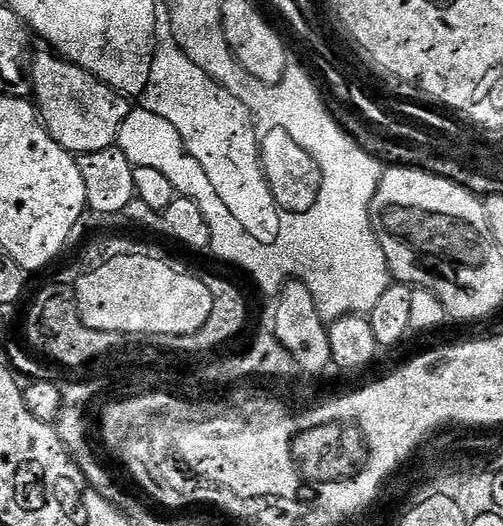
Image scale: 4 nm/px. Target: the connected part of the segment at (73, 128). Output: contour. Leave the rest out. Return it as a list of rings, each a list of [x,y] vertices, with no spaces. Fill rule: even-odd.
[[[55,52],[47,53],[35,55],[30,77],[35,105],[50,136],[54,136],[56,143],[73,156],[102,152],[102,148],[117,145],[122,124],[128,118],[129,99],[100,78],[95,78],[89,70],[76,66]]]

